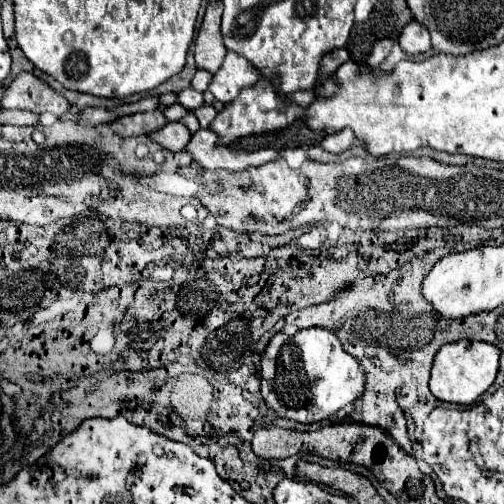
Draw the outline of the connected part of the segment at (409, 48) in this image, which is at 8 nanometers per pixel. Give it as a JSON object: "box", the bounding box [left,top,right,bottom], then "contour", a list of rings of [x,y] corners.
{"box":[399,20,431,54],"contour":[[[413,20],[403,28],[403,32],[399,36],[399,46],[407,54],[423,54],[423,52],[431,50],[431,36],[429,36],[427,28],[423,28],[423,24]]]}

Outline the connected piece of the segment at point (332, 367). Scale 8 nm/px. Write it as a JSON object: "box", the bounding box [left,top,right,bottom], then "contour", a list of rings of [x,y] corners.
{"box":[261,328,365,424],"contour":[[[305,328],[287,336],[277,332],[261,356],[261,394],[267,406],[283,418],[311,424],[329,418],[339,408],[355,402],[365,390],[361,362],[343,350],[339,338],[327,328]]]}

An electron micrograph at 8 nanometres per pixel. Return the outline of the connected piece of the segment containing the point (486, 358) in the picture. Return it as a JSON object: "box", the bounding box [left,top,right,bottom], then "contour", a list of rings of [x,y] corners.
{"box":[429,342,499,404],"contour":[[[449,342],[443,344],[435,356],[429,388],[435,398],[451,404],[473,404],[495,380],[499,370],[499,348],[487,342]]]}

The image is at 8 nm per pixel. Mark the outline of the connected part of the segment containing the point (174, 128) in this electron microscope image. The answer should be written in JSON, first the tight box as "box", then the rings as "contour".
{"box":[149,122,191,152],"contour":[[[169,122],[163,130],[149,134],[149,138],[153,142],[159,142],[163,148],[167,148],[171,152],[183,152],[191,140],[191,132],[181,122]]]}

